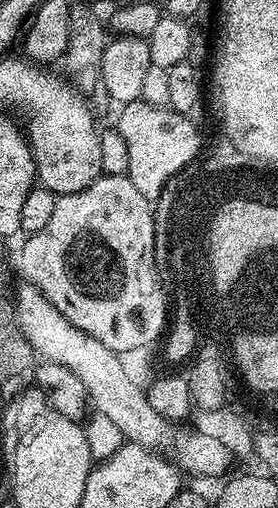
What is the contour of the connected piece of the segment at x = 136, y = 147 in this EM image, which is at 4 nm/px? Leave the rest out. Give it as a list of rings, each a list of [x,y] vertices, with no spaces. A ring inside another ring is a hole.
[[[140,100],[124,103],[115,128],[127,144],[128,177],[143,196],[152,203],[165,190],[169,181],[176,179],[190,165],[193,157],[203,150],[197,122],[179,116],[179,112],[163,106],[152,106]]]

